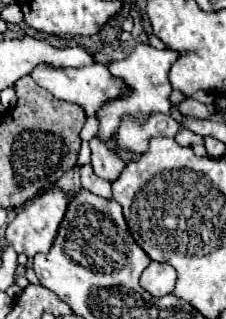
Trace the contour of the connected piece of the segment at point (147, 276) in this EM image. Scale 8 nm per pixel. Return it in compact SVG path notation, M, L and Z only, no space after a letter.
M150 262L140 278L140 284L156 298L166 296L176 284L176 270L164 262Z

